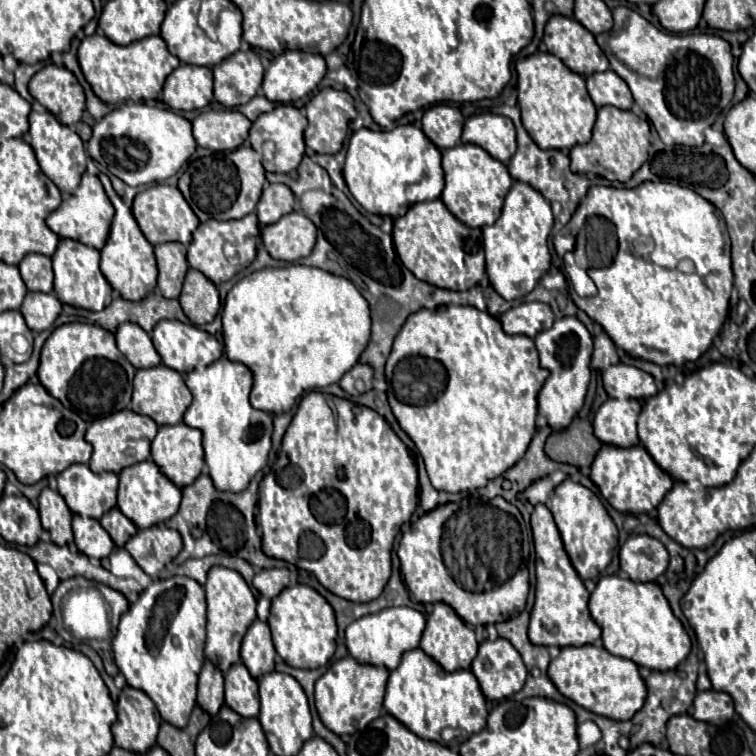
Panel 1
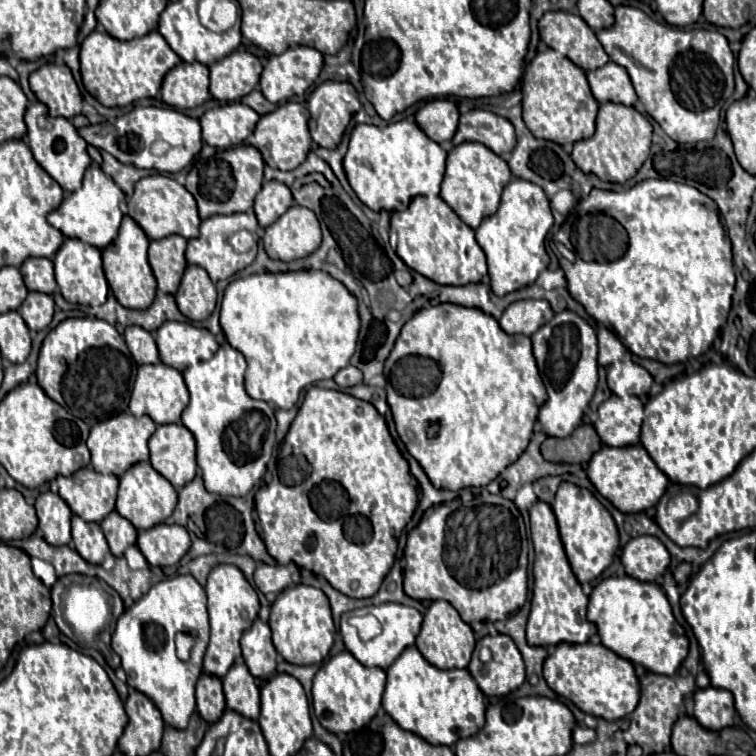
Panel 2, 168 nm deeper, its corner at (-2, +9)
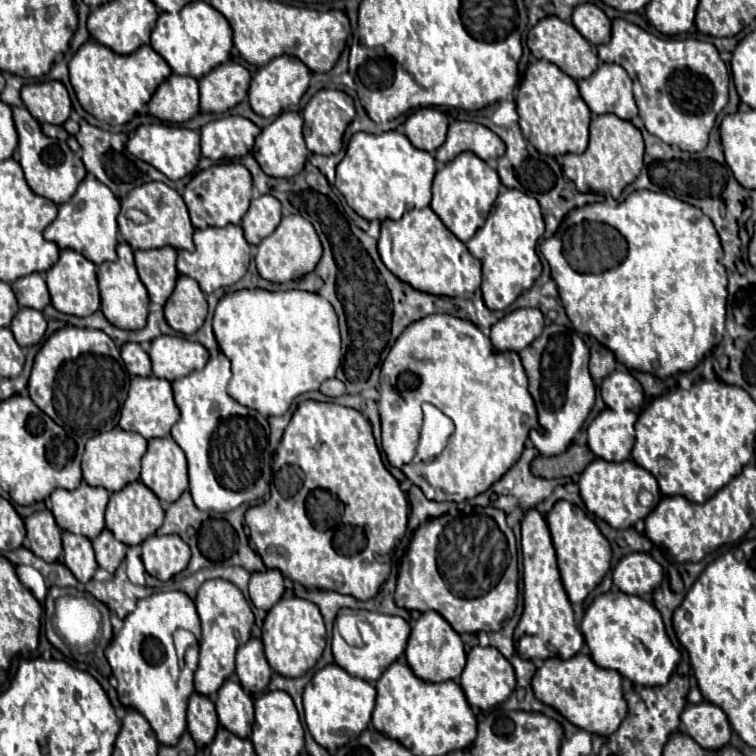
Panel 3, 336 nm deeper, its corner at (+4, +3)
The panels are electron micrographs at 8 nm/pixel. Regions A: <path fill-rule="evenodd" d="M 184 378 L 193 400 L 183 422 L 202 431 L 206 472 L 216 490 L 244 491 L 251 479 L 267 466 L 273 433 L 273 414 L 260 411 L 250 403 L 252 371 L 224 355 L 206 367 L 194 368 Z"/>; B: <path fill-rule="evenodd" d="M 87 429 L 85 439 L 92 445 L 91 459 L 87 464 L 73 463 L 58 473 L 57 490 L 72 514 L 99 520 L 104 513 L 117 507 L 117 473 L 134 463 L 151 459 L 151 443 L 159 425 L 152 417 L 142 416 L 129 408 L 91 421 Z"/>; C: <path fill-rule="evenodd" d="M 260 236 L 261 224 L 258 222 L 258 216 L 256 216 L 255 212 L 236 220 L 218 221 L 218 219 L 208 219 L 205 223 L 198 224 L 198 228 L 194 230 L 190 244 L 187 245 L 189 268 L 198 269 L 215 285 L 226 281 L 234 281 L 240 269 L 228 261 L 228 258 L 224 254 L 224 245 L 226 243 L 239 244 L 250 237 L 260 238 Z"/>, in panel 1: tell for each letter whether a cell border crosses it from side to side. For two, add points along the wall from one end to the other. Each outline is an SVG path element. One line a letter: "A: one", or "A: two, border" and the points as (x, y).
A: one
B: two, border (87, 463), (95, 472), (107, 470), (116, 474)
C: one

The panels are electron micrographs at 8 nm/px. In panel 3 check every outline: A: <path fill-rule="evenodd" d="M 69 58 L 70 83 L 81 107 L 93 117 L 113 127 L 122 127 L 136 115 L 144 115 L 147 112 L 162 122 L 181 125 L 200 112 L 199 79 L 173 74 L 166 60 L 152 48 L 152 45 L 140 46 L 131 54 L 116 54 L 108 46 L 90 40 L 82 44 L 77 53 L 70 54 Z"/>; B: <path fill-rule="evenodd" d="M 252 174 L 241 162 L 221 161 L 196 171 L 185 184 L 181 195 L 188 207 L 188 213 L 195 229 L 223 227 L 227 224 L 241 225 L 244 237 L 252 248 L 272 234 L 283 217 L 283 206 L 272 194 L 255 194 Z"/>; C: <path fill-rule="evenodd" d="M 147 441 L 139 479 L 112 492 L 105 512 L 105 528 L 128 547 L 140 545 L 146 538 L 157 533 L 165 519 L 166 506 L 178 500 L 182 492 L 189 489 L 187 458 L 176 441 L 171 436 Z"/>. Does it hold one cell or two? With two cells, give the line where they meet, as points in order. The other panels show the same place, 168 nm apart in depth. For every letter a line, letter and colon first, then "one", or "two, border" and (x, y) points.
A: two, border (172, 73), (153, 92), (146, 106), (148, 111)
B: two, border (254, 193), (250, 199), (249, 206), (241, 217), (241, 224)
C: two, border (138, 479), (153, 493), (165, 506)

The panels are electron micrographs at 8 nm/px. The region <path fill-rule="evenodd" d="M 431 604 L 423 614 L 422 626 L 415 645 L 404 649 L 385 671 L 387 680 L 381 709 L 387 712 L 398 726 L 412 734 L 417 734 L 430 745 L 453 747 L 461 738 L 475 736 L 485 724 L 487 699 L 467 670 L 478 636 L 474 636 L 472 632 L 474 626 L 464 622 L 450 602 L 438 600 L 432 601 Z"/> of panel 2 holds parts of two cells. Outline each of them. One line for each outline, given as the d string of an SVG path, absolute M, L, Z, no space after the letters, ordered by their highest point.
M446 600L432 601L430 607L423 614L420 633L416 637L415 646L432 666L440 670L467 668L473 656L478 636L474 636L474 626L464 622L454 606Z
M415 645L404 649L386 669L381 709L404 730L417 734L434 746L456 745L461 738L475 736L485 724L487 699L467 668L440 670L429 664Z

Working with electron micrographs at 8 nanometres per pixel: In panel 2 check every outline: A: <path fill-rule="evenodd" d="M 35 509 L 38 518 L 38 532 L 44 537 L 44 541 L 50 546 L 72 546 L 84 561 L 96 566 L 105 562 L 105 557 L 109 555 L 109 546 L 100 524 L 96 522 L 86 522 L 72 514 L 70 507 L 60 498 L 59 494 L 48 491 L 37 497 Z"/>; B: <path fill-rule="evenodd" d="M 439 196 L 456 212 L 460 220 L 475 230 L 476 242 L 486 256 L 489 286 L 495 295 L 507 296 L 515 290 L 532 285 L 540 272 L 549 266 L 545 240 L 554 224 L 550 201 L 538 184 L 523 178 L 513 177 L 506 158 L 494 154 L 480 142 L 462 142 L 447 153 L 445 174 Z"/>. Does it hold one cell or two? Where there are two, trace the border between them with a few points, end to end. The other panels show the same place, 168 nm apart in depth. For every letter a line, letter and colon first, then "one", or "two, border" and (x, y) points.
A: two, border (73, 515), (70, 518), (70, 542), (72, 545)
B: two, border (513, 178), (503, 187), (497, 209), (488, 215), (475, 231)

